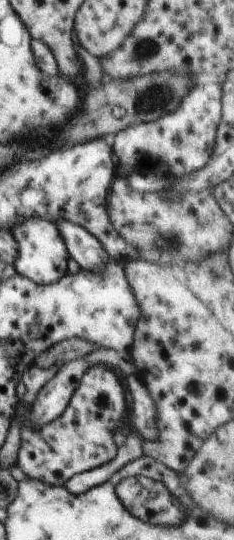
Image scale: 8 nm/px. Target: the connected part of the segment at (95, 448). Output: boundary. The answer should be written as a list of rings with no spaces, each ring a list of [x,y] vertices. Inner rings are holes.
[[[99,363],[88,367],[63,415],[40,430],[31,427],[30,408],[25,412],[16,463],[28,478],[64,486],[74,475],[100,467],[116,457],[119,447],[113,433],[116,428],[124,427],[129,408],[120,379],[106,366]]]

